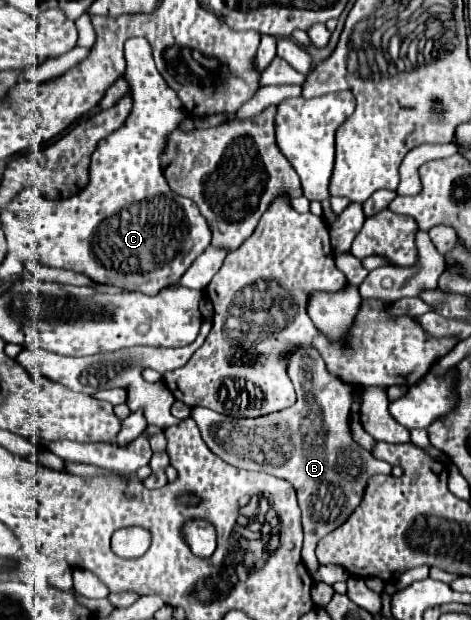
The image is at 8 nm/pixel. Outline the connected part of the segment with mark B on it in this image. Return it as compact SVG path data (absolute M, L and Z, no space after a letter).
M293 349L287 357L287 369L297 391L297 403L293 407L257 419L235 419L195 407L191 409L191 417L201 429L207 447L223 461L249 471L271 473L295 487L305 531L301 557L313 575L319 569L315 557L317 541L349 519L363 499L367 481L383 473L383 469L381 461L355 443L349 433L351 393L355 387L329 375L315 349Z

